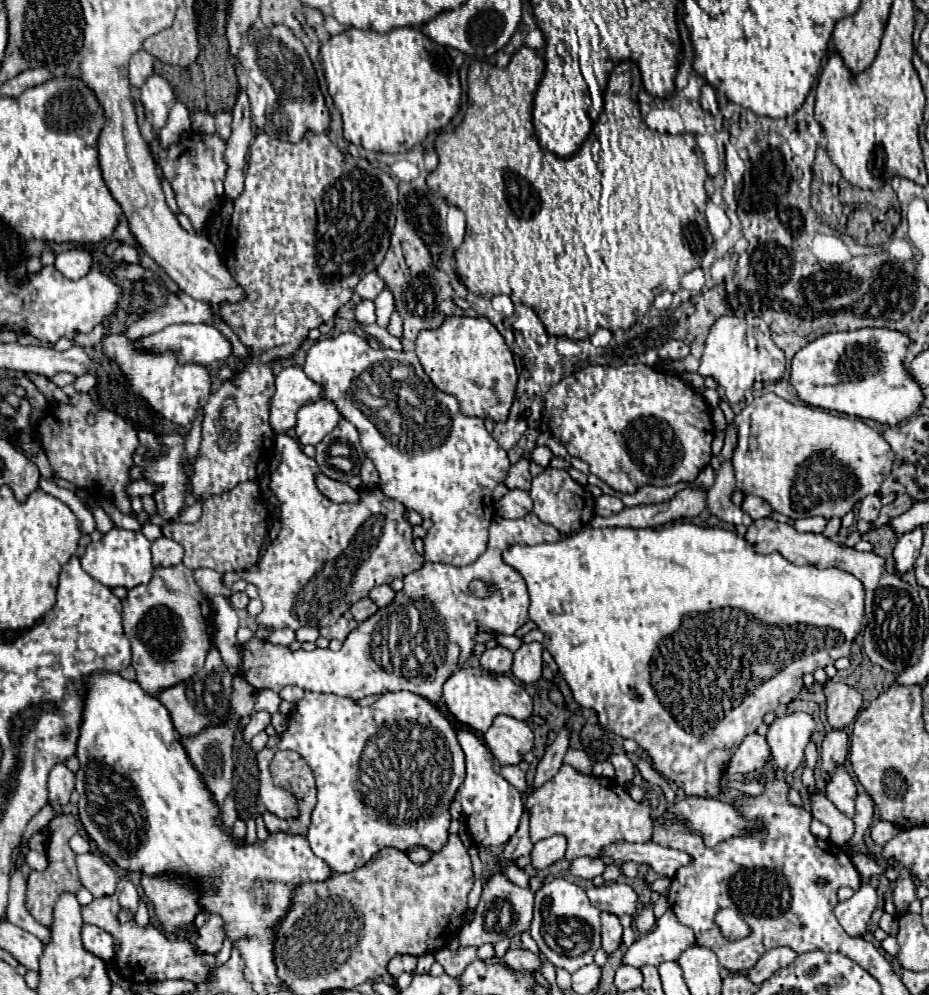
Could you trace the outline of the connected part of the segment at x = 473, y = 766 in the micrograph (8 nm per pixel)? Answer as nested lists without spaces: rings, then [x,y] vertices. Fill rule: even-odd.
[[[458,730],[458,742],[466,754],[466,778],[458,790],[464,822],[476,846],[504,846],[520,826],[524,804],[520,792],[504,780],[492,766],[492,754],[484,746],[478,734],[470,730]]]

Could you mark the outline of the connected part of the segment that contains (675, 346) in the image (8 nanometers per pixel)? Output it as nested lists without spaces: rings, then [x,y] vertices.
[[[670,340],[660,348],[658,354],[660,358],[666,358],[666,360],[682,360],[690,354],[690,346],[682,340]]]

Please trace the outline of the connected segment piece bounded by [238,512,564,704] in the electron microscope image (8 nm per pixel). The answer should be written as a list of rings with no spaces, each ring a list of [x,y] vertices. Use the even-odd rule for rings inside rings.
[[[534,512],[520,520],[494,516],[488,530],[488,548],[478,560],[468,566],[426,562],[420,570],[404,578],[404,588],[396,594],[396,600],[390,606],[380,608],[348,634],[340,650],[290,650],[288,646],[252,636],[240,646],[238,676],[242,676],[258,692],[280,692],[286,684],[292,684],[302,690],[330,692],[358,700],[370,694],[408,690],[436,704],[446,678],[472,654],[474,636],[480,626],[482,630],[498,634],[514,634],[528,620],[530,600],[524,578],[502,562],[502,550],[512,544],[540,544],[564,538],[564,534],[560,534],[554,526],[540,522]],[[472,580],[484,580],[494,586],[494,592],[486,598],[476,598],[468,588]],[[412,604],[420,614],[420,622],[414,628],[412,616],[408,616],[412,612]],[[386,644],[390,648],[390,670],[386,670]]]

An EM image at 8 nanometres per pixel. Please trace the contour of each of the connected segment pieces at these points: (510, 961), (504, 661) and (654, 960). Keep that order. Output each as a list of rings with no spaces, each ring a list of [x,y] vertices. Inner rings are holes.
[[[508,948],[506,954],[502,958],[498,956],[492,956],[486,960],[488,964],[498,964],[498,962],[506,962],[508,966],[512,968],[518,968],[518,970],[538,970],[540,968],[540,958],[524,948],[520,950],[514,950],[514,948]]]
[[[502,646],[488,648],[480,656],[480,666],[486,668],[486,670],[490,670],[490,672],[508,674],[510,668],[512,668],[512,652],[508,648],[502,648]]]
[[[668,908],[666,914],[656,922],[656,928],[628,948],[624,964],[640,968],[644,964],[658,966],[664,960],[678,960],[680,952],[684,952],[688,946],[694,946],[694,942],[694,930],[680,924],[676,914],[672,914]]]

